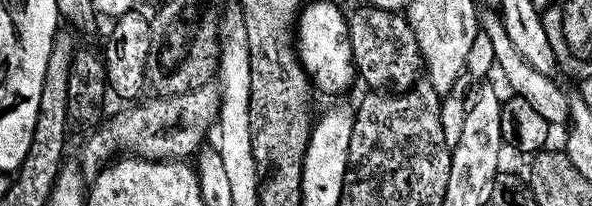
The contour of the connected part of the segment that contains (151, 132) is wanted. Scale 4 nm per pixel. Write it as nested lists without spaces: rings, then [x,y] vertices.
[[[207,85],[186,95],[147,98],[145,101],[123,106],[126,107],[123,111],[116,112],[110,120],[107,118],[87,134],[91,135],[83,141],[82,152],[76,156],[76,162],[87,180],[93,181],[115,157],[159,161],[189,160],[203,146],[202,138],[205,137],[206,130],[215,126],[220,105],[219,88]]]

